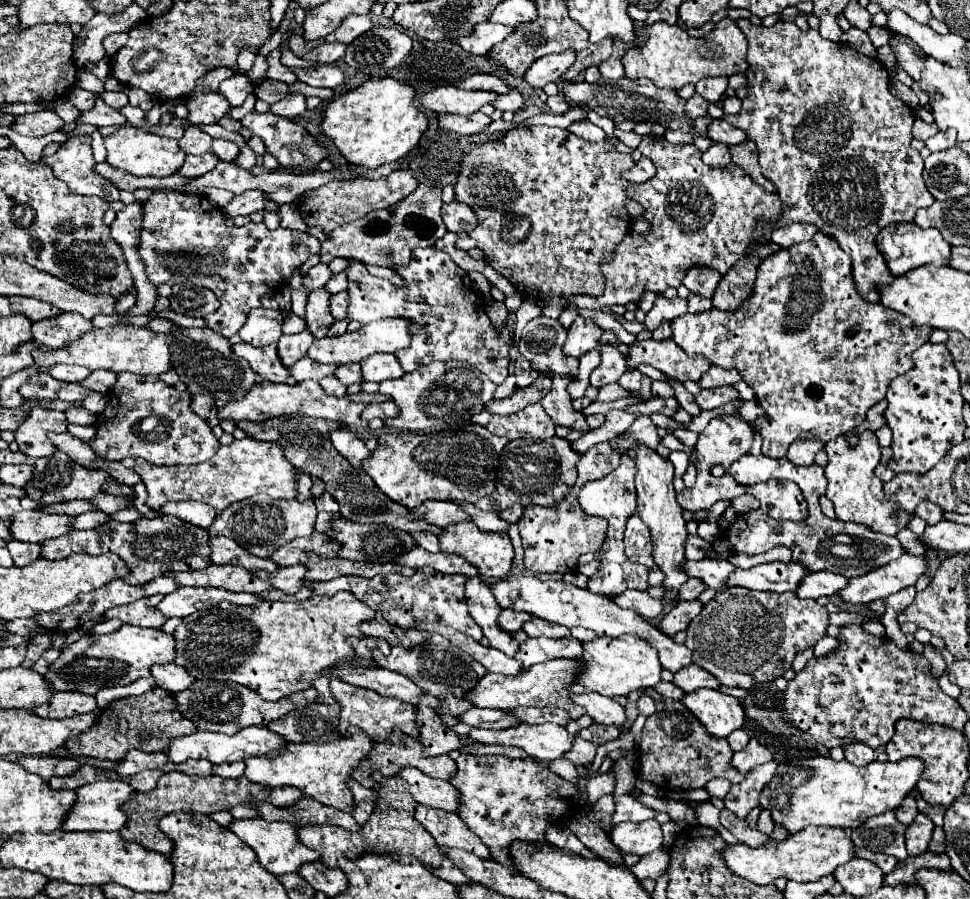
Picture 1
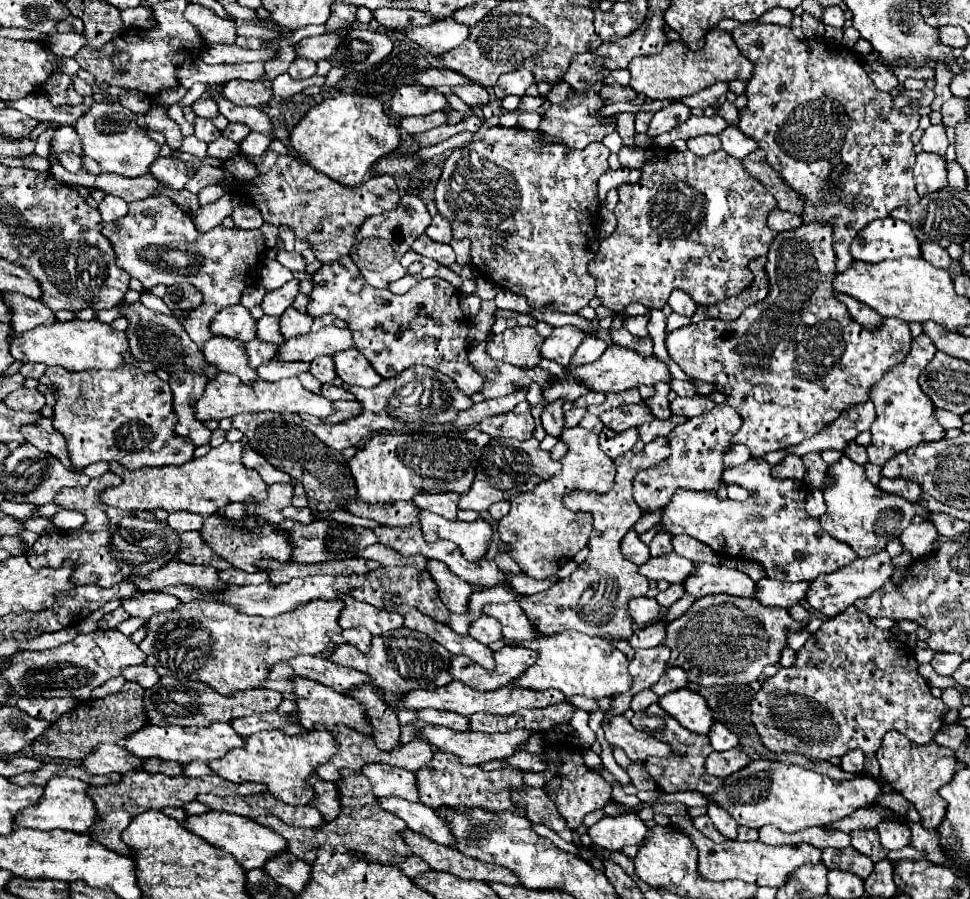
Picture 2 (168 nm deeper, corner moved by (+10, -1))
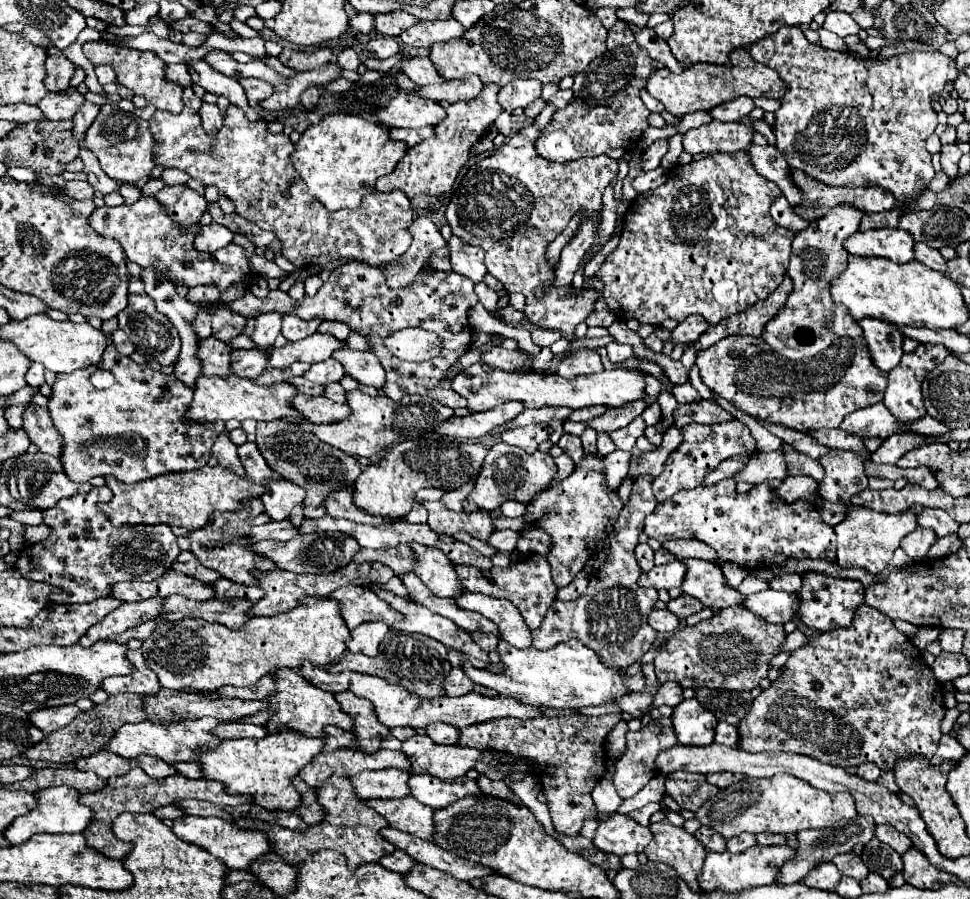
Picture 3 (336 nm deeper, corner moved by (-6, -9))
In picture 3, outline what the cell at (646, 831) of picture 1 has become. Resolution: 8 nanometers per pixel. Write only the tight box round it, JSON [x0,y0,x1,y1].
[592,813,652,857]

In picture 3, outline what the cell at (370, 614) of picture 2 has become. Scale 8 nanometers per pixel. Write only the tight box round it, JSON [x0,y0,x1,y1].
[328,585,400,629]

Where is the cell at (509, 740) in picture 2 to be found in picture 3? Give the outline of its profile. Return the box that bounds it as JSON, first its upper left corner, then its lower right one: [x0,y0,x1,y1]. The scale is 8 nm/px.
[402,735,480,779]

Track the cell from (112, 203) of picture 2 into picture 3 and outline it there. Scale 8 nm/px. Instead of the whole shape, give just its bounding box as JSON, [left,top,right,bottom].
[118,183,140,205]

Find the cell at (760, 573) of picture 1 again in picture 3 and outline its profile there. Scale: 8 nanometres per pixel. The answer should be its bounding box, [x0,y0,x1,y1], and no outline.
[682,559,744,611]

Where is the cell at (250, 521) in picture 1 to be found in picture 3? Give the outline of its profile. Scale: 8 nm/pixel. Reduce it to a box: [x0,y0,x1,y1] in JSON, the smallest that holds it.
[262,479,306,521]

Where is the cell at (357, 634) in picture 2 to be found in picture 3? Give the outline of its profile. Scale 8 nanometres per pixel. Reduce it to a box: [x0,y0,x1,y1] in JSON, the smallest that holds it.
[348,621,388,657]

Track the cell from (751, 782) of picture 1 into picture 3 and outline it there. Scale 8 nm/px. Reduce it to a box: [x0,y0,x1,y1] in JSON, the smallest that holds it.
[726,833,756,853]

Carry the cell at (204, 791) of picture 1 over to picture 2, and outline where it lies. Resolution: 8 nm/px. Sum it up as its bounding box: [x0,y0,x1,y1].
[88,771,268,855]

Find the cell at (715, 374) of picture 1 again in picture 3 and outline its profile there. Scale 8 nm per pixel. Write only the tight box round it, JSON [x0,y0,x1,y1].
[672,383,702,403]

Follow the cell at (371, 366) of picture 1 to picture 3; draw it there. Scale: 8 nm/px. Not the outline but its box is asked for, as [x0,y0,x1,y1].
[332,345,384,389]

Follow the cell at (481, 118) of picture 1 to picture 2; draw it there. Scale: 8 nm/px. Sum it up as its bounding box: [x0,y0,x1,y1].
[400,111,450,133]

